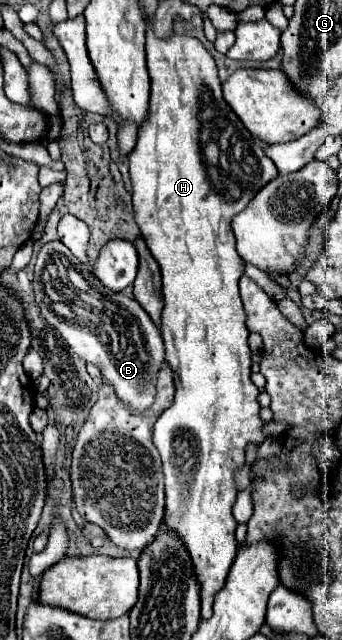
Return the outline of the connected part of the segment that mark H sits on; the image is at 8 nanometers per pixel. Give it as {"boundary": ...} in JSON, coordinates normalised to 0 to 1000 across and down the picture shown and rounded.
{"boundary":[[[430,25],[430,109],[442,119],[442,159],[436,159],[436,184],[424,188],[424,197],[406,203],[401,213],[401,228],[395,234],[377,241],[377,272],[383,272],[383,284],[389,284],[389,325],[395,325],[395,344],[412,356],[412,369],[430,381],[436,391],[447,391],[447,403],[465,409],[471,416],[471,428],[477,428],[477,466],[482,466],[482,481],[477,481],[477,503],[471,503],[471,522],[477,522],[477,534],[482,534],[482,563],[494,566],[494,572],[512,581],[512,628],[494,641],[482,641],[447,669],[447,691],[471,709],[477,719],[477,741],[482,741],[482,775],[488,775],[488,788],[482,788],[482,809],[477,816],[488,822],[500,822],[541,847],[558,875],[570,881],[570,897],[588,909],[588,963],[594,966],[617,966],[623,956],[623,934],[629,928],[658,916],[658,903],[670,897],[670,888],[693,869],[693,844],[687,844],[687,825],[693,816],[675,803],[675,791],[687,788],[687,775],[693,775],[693,763],[687,763],[687,750],[681,750],[681,738],[693,731],[705,731],[716,725],[716,697],[728,691],[769,691],[781,681],[763,675],[763,653],[757,653],[757,609],[751,603],[734,597],[734,547],[722,541],[722,525],[728,516],[716,509],[716,484],[699,466],[699,434],[711,428],[711,406],[693,397],[690,373],[675,363],[675,344],[687,334],[699,334],[746,306],[751,297],[763,297],[769,291],[781,291],[792,281],[810,278],[810,263],[792,253],[792,247],[775,244],[775,238],[746,228],[740,213],[728,209],[728,203],[705,194],[705,188],[681,178],[681,172],[664,166],[664,159],[652,156],[646,147],[646,128],[635,122],[635,106],[629,106],[629,94],[623,88],[599,78],[599,72],[588,69],[588,63],[570,56],[570,47],[553,44],[553,34],[535,28],[512,28],[506,31],[506,44],[494,59],[459,59],[447,50],[447,25]]]}

